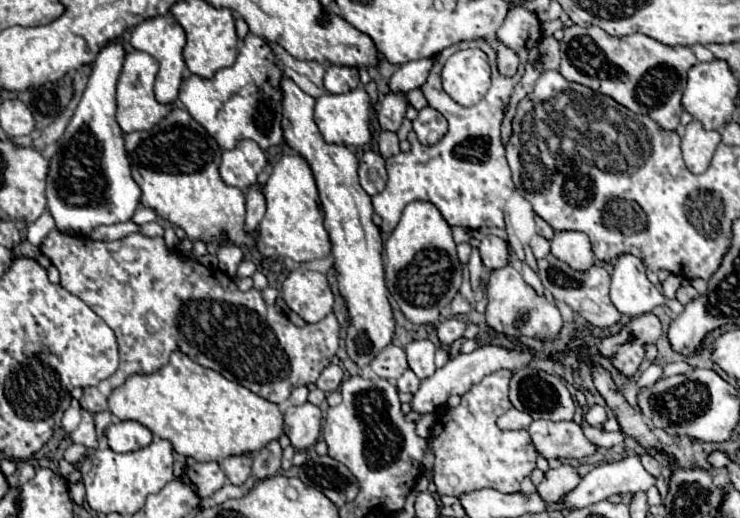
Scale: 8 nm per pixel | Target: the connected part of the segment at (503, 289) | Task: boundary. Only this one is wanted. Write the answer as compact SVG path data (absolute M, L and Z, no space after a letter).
M505 266L501 270L491 272L489 284L487 284L487 312L485 312L487 324L495 332L505 332L507 336L537 336L537 338L555 338L563 318L559 308L553 300L547 296L539 296L523 278L521 272L513 266Z

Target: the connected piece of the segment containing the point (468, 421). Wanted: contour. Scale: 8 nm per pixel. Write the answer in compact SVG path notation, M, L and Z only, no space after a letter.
M499 370L485 376L467 394L461 396L457 408L445 410L431 428L431 450L435 456L433 482L437 494L459 496L481 488L493 488L503 494L519 492L521 480L531 474L537 460L537 450L527 430L503 432L497 426L497 418L507 412L513 404L509 400L509 382L513 372Z

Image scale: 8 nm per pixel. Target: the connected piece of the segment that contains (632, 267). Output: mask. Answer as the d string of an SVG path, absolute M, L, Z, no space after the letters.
M623 254L617 258L611 274L611 302L621 314L641 316L651 312L655 306L674 306L674 314L679 315L684 306L677 299L668 299L645 274L645 264L633 254Z

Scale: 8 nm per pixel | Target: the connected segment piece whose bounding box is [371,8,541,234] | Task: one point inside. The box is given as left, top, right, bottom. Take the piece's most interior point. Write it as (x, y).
(465, 176)

